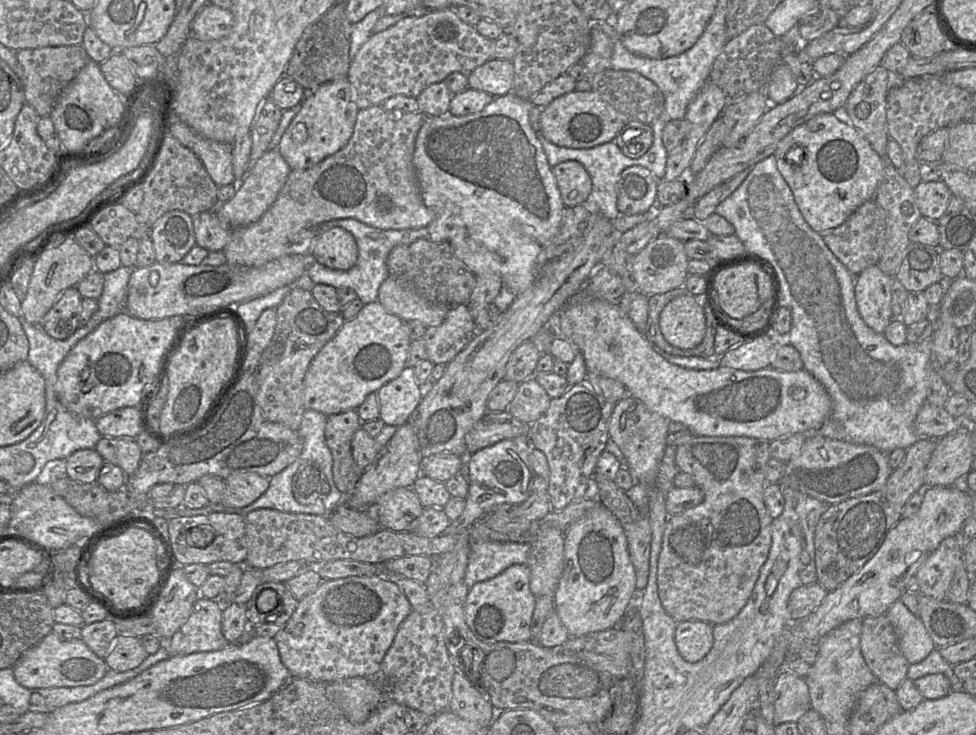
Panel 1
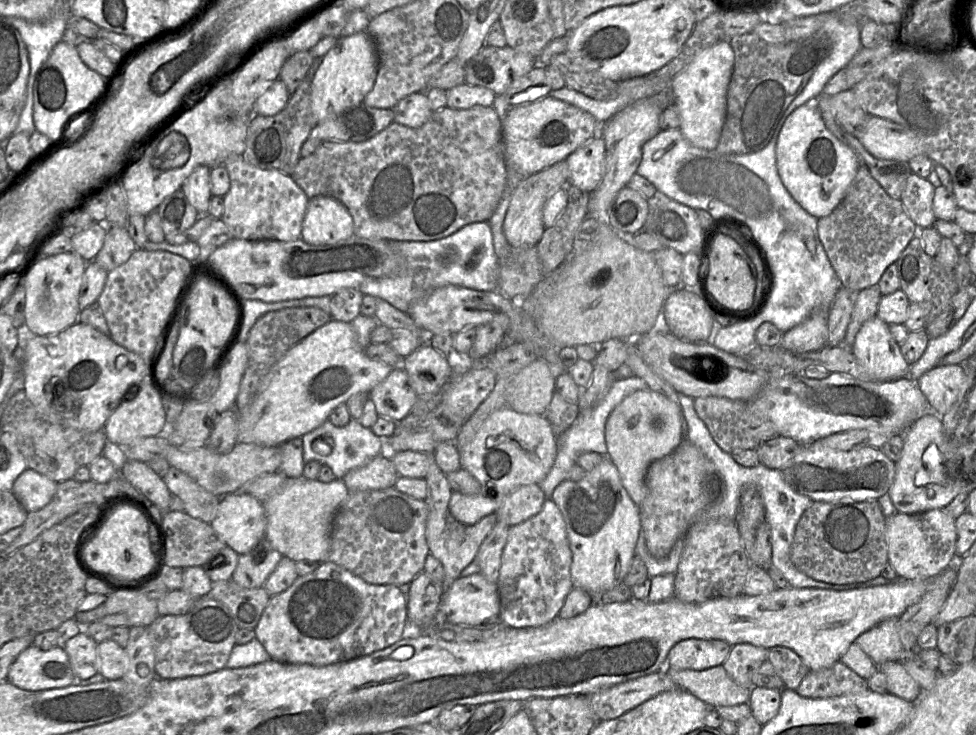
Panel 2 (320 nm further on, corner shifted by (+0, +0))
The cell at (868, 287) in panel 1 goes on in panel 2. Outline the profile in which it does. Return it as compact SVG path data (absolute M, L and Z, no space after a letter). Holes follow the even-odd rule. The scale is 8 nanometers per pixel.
M877 316L862 325L852 352L871 380L885 381L908 376L910 364L904 359L889 324Z

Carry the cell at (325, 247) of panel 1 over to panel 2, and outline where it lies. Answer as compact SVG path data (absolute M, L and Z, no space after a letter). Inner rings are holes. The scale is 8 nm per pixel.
M317 196L309 199L301 239L311 245L331 245L353 235L353 218L337 199Z

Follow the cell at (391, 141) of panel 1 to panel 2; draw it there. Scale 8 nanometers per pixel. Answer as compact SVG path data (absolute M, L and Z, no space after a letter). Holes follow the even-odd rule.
M474 106L468 109L443 107L431 115L419 128L410 128L392 122L375 136L363 142L328 142L320 145L313 154L301 157L291 177L305 192L309 199L317 196L329 196L341 202L353 218L353 235L366 239L431 241L445 238L462 227L489 220L508 188L508 169L504 160L502 124L492 106Z

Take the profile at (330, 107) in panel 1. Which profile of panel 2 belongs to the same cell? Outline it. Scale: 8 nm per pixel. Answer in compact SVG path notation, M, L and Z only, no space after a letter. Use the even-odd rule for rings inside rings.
M365 32L339 38L322 58L311 85L311 110L317 122L357 106L372 90L378 72L378 56L372 38Z

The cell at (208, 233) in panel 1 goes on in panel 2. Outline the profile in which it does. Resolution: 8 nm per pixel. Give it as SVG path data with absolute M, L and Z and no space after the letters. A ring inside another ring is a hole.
M198 166L184 181L181 189L190 204L197 210L199 215L208 213L211 199L211 167Z

